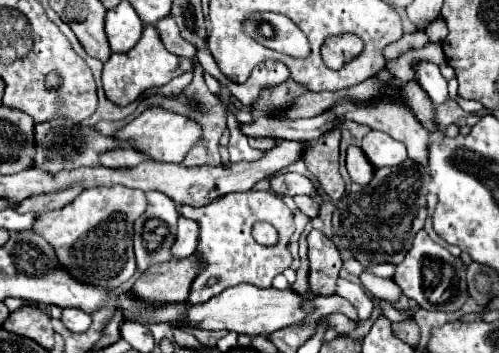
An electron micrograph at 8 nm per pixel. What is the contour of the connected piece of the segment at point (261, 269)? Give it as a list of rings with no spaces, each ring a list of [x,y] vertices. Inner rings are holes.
[[[253,190],[253,192],[227,194],[227,196],[219,196],[219,200],[213,200],[209,206],[203,206],[203,208],[179,206],[177,210],[181,216],[195,220],[200,226],[199,244],[195,254],[199,256],[203,266],[191,284],[189,298],[185,300],[187,306],[203,304],[205,300],[221,294],[225,288],[231,288],[243,282],[253,284],[257,288],[269,288],[271,280],[277,274],[281,274],[285,268],[289,268],[293,262],[293,256],[287,250],[289,236],[295,232],[293,212],[275,192]],[[261,220],[267,220],[277,228],[279,244],[261,246],[253,240],[251,228],[255,222],[261,222]]]

